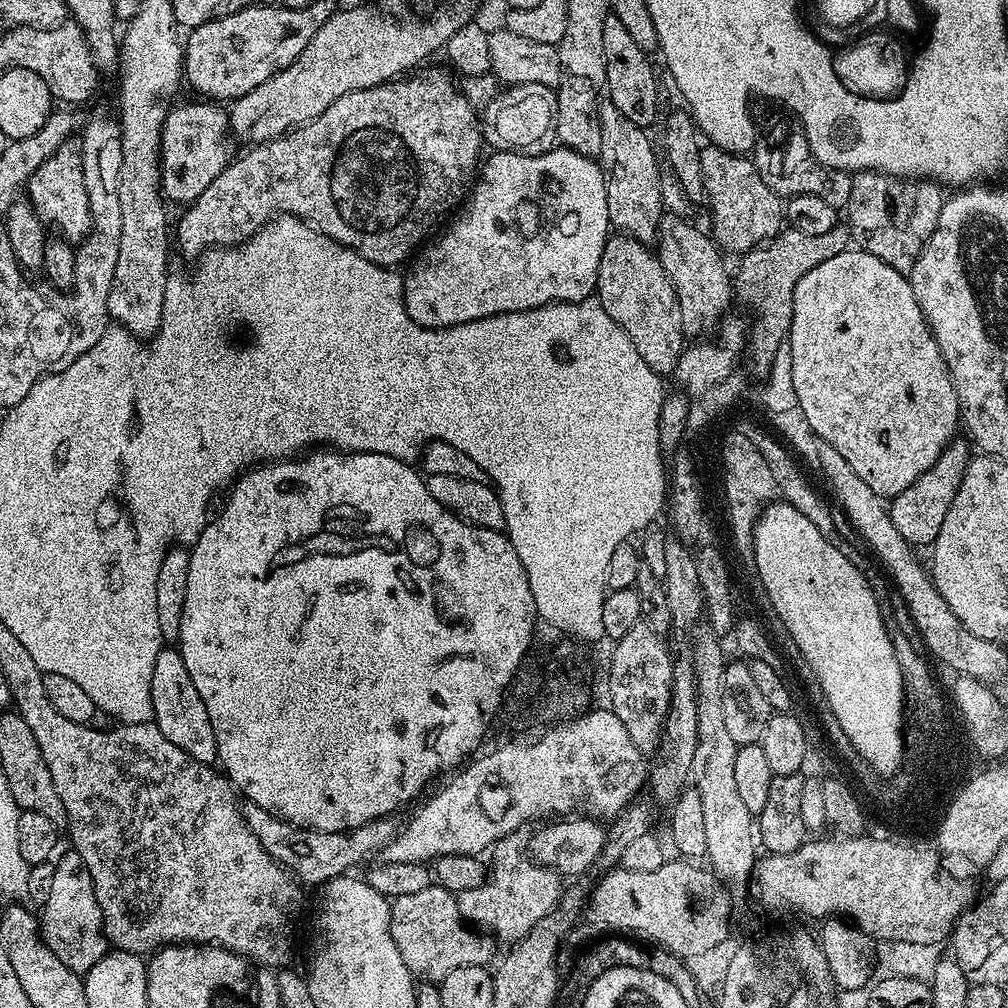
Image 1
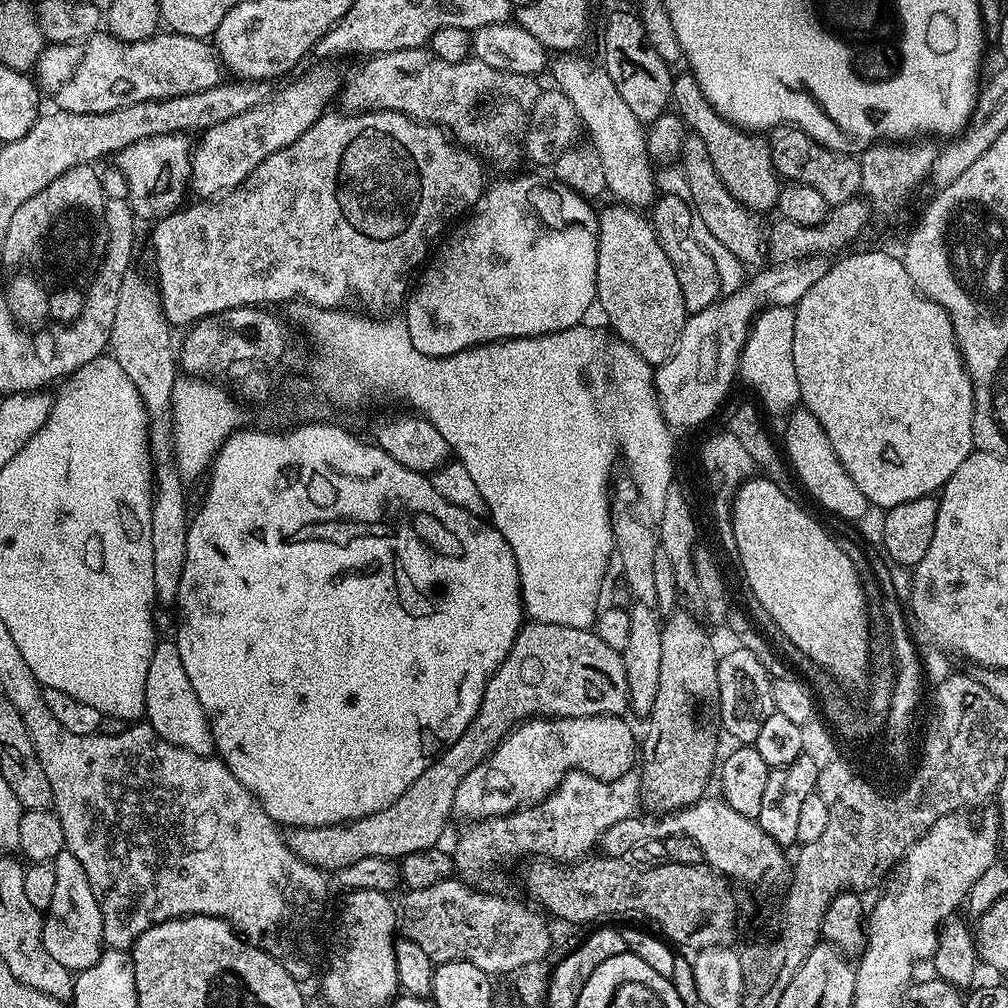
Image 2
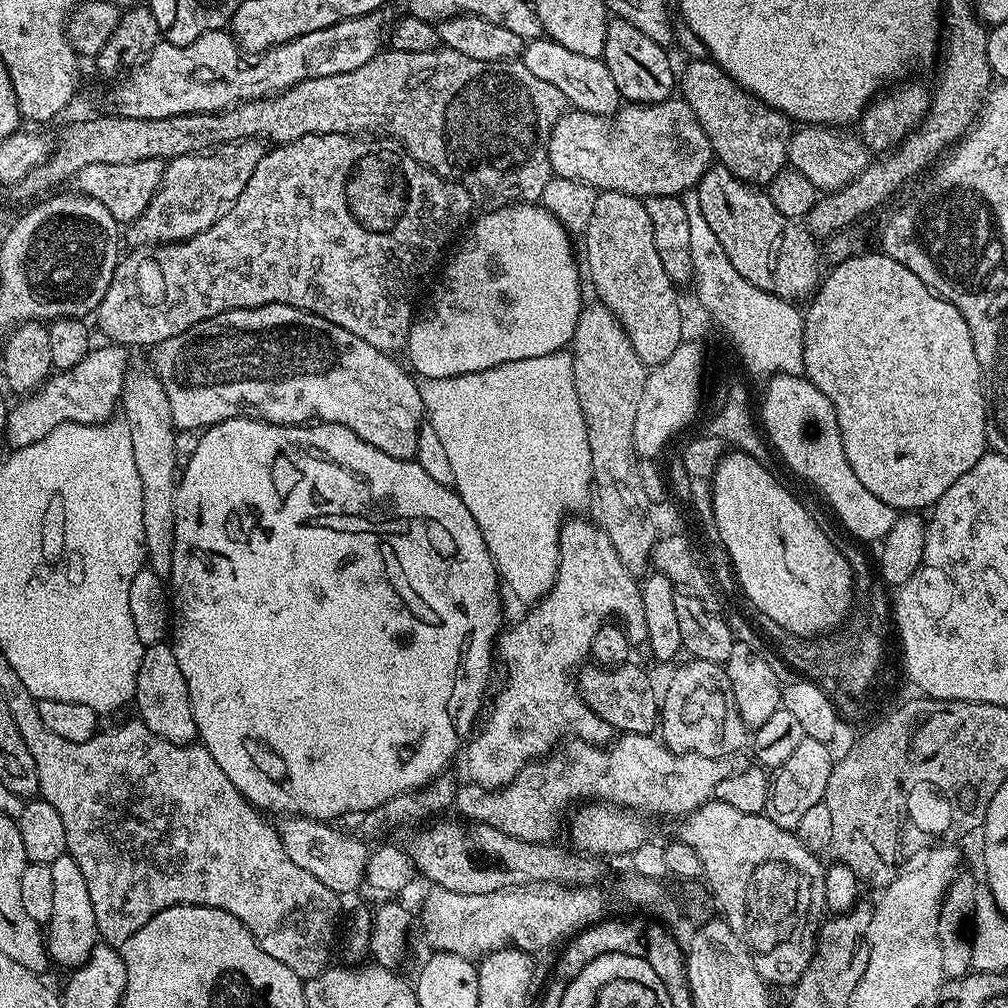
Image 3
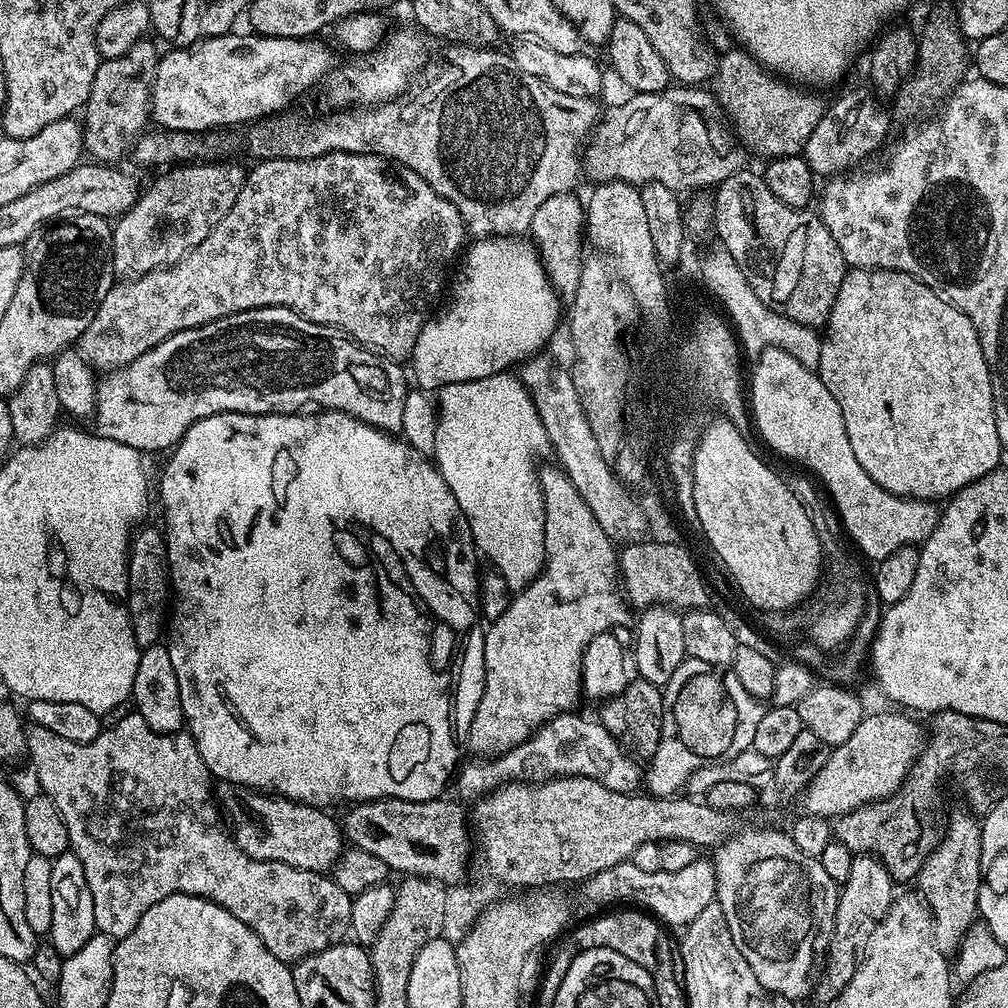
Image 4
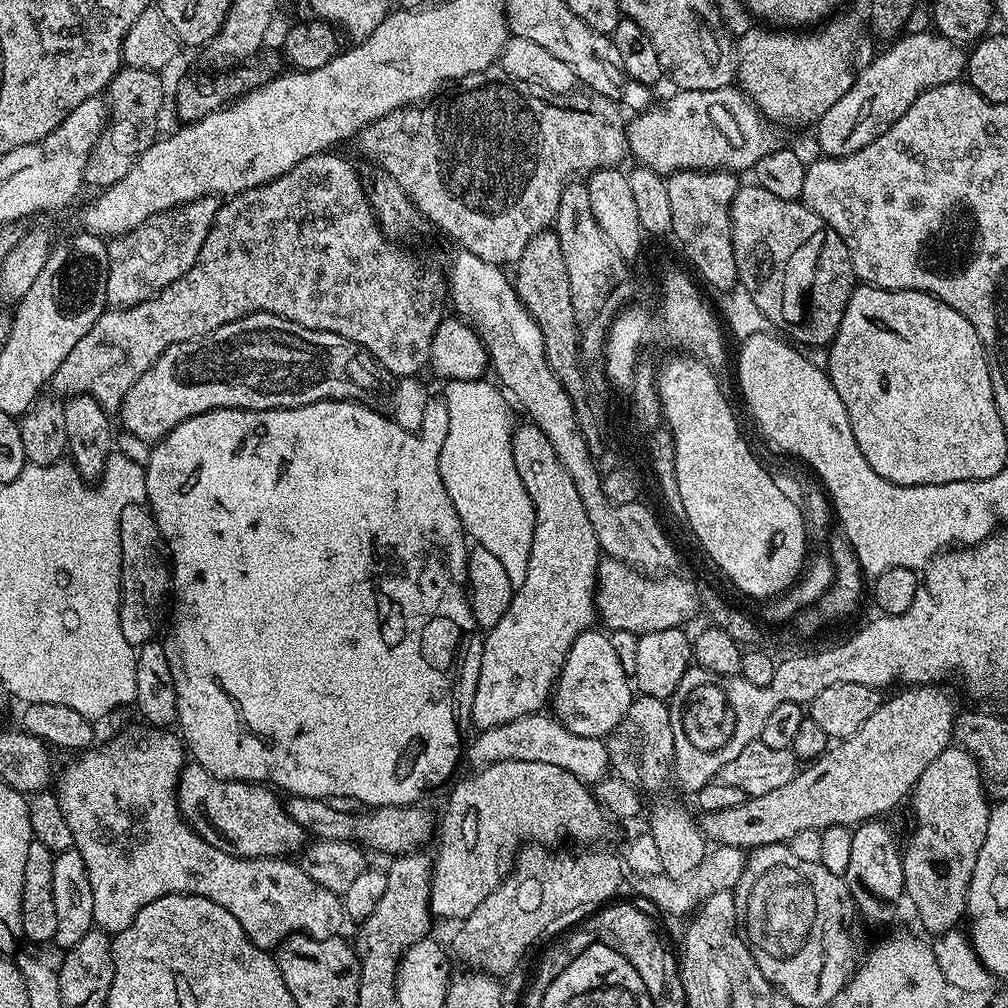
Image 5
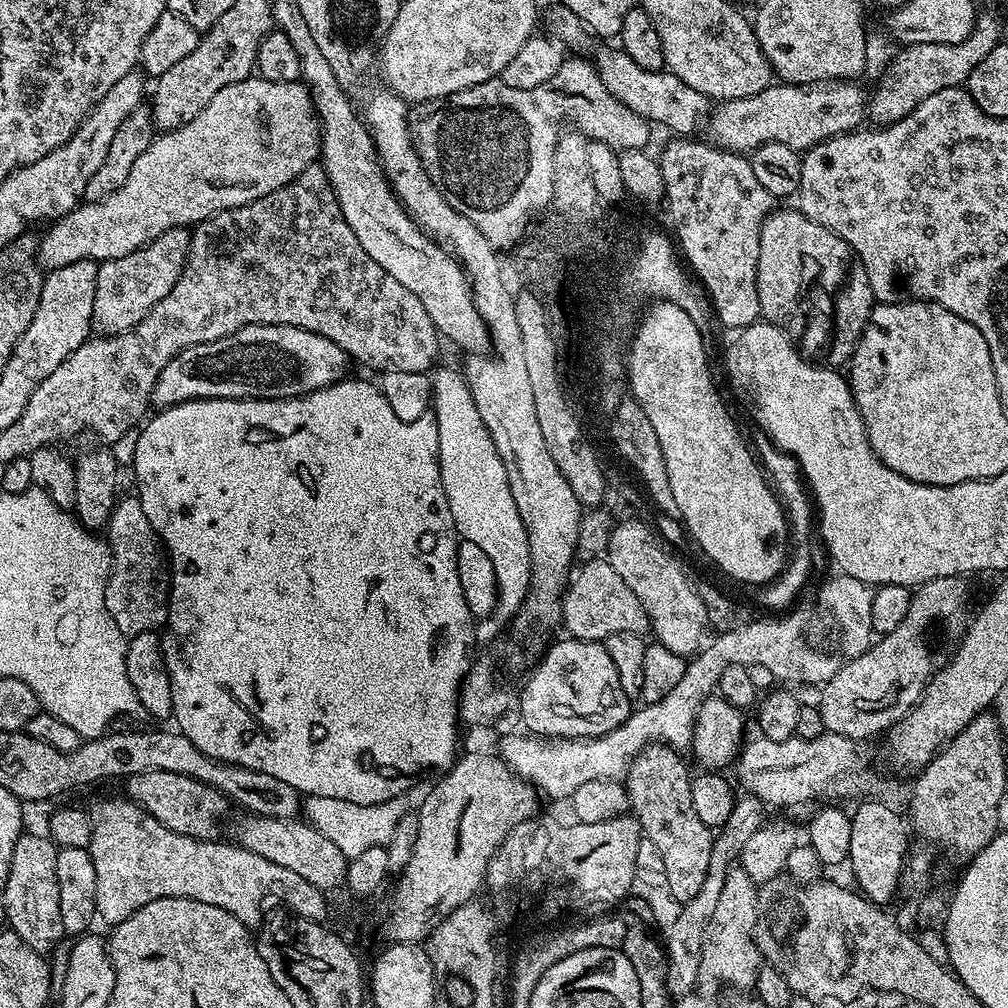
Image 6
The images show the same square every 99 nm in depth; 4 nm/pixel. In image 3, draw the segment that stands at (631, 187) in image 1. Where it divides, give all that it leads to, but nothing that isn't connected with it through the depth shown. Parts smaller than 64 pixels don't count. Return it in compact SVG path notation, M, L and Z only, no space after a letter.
M541 38L525 43L522 63L534 78L542 78L542 82L550 82L550 86L562 90L573 109L611 117L621 107L620 91L603 59L585 58L583 54L574 54L574 50L566 50L566 46L558 46L558 42Z

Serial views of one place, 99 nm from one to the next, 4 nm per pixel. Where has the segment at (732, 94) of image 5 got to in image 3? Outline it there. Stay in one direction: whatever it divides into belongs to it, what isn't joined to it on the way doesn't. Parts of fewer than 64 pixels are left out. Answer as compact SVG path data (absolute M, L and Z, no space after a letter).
M682 98L657 104L629 103L611 118L579 110L562 112L546 138L546 147L556 176L641 198L687 193L714 164L710 138Z

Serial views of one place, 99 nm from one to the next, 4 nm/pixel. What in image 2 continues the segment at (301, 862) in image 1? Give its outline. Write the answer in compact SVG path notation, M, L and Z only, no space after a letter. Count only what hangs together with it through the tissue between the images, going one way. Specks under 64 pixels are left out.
M528 622L521 627L514 638L514 646L506 654L506 658L494 670L494 674L486 682L486 690L482 694L482 702L466 730L435 760L406 786L406 790L386 810L378 810L378 814L370 814L366 818L349 820L342 824L331 824L325 828L294 828L287 833L288 849L302 862L313 864L321 870L339 870L350 866L350 862L358 862L358 858L386 858L393 862L401 858L421 852L427 848L435 848L441 843L440 835L448 824L448 815L453 815L454 794L458 786L462 786L462 778L481 764L489 754L501 744L518 724L533 718L557 718L565 716L618 716L623 717L630 708L628 691L628 675L621 652L606 646L602 638L598 638L595 630L586 628L563 628L557 624L538 624Z

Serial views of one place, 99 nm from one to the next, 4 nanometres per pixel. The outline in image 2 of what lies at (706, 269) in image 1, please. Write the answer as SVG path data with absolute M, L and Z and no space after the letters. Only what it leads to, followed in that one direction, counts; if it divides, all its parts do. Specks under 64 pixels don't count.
M672 192L665 196L664 193L657 195L650 209L650 219L662 250L666 250L666 258L670 258L670 266L674 266L674 274L678 274L678 286L682 286L684 305L691 314L717 303L722 293L713 259L691 236L690 220L693 211L689 201L683 195L680 196Z

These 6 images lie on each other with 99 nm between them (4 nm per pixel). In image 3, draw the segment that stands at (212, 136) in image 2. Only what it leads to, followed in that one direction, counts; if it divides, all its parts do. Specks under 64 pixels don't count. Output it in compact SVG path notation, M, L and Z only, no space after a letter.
M259 139L241 140L235 144L222 144L209 151L191 156L175 156L167 161L160 189L154 194L150 206L146 206L146 210L138 219L127 225L127 243L129 240L129 245L132 246L174 244L188 240L191 236L202 234L210 226L214 226L218 218L222 218L232 209L238 194L246 190L246 182L250 182L250 174L254 174L265 151L265 145Z

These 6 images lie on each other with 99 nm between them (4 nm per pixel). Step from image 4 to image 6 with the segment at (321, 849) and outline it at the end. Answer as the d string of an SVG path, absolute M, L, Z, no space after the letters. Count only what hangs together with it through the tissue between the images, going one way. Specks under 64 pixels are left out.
M154 770L127 777L126 784L127 799L134 801L154 818L158 818L162 826L195 840L213 839L220 828L220 819L227 814L228 808L230 809L228 797L194 778L186 778L186 774Z

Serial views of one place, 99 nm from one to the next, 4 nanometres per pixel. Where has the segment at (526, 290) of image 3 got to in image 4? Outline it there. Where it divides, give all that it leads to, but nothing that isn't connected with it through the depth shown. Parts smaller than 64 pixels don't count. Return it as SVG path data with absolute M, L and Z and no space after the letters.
M506 236L480 238L472 243L467 245L466 251L459 261L459 264L461 263L460 281L452 288L452 301L445 306L444 312L438 313L439 311L437 311L435 315L425 322L422 326L422 330L418 334L418 342L414 344L414 350L410 357L410 365L412 364L412 372L416 375L415 387L417 389L439 390L446 387L448 384L470 382L478 378L490 378L499 372L507 372L515 369L521 362L531 360L533 356L543 353L545 351L544 347L548 344L548 339L556 332L556 323L560 320L560 307L562 307L562 301L560 297L557 296L556 289L552 287L552 283L548 280L548 274L544 271L544 264L540 260L540 254L536 251L535 244L524 238L509 238Z

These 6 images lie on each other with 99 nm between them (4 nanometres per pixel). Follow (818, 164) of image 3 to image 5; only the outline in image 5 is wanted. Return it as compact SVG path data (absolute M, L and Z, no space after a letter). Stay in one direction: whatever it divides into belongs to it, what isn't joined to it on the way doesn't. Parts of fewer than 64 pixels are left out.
M932 30L911 32L894 40L881 56L880 53L873 55L872 61L864 67L862 74L858 74L854 86L850 86L850 90L846 90L846 94L842 94L842 98L838 98L838 102L834 102L830 110L826 110L824 117L816 121L814 125L816 144L821 148L824 156L845 156L862 150L862 146L870 146L874 138L886 134L886 130L890 130L890 126L894 126L894 122L898 122L898 118L902 118L902 114L910 110L912 103L922 93L938 84L955 84L965 75L968 52L961 45Z

